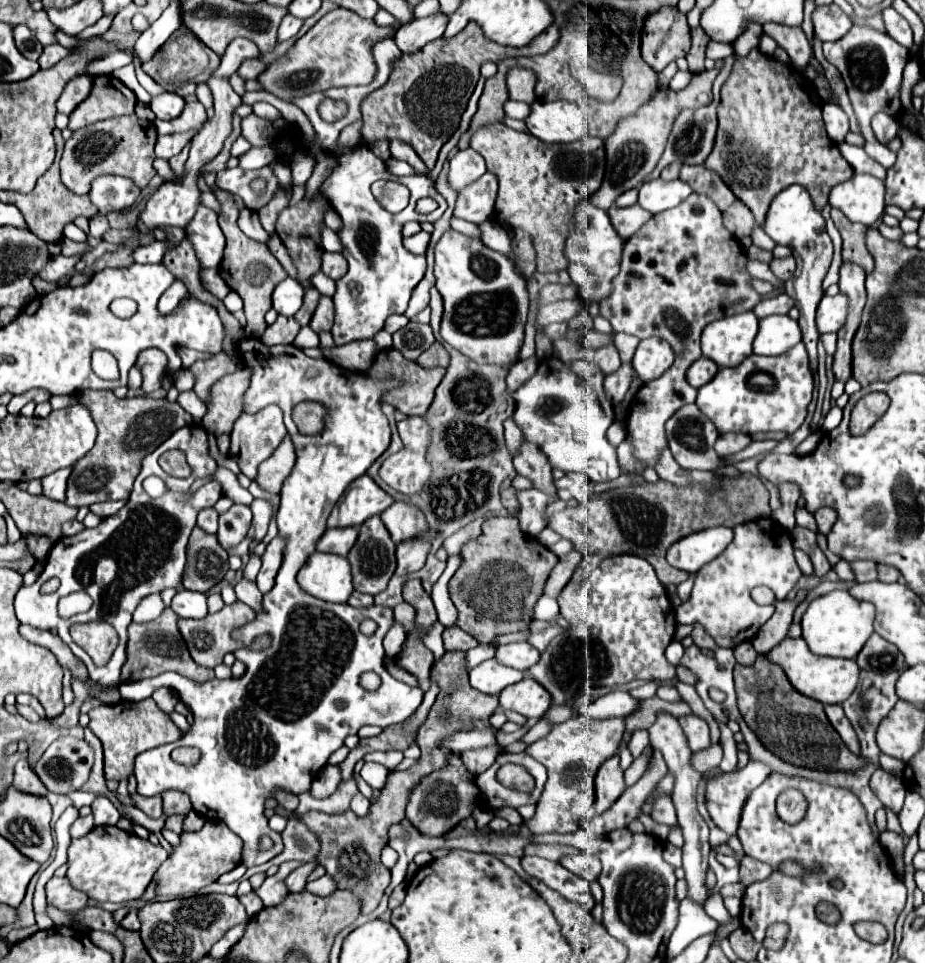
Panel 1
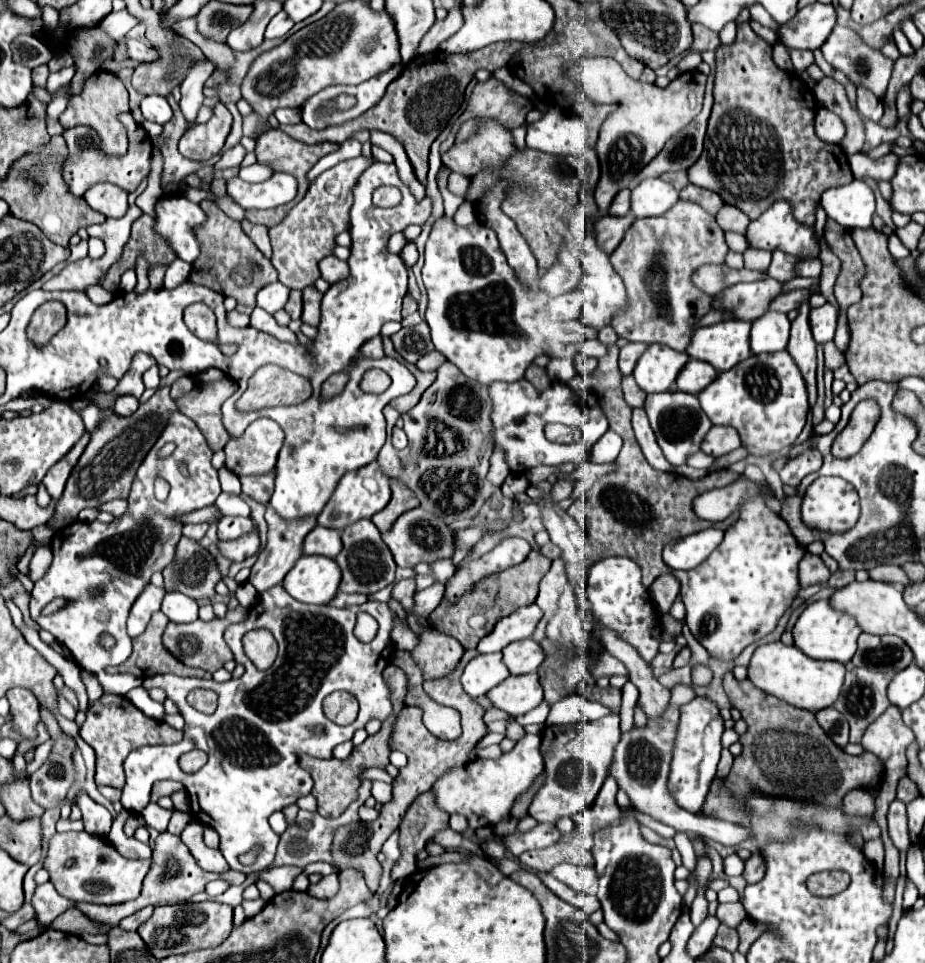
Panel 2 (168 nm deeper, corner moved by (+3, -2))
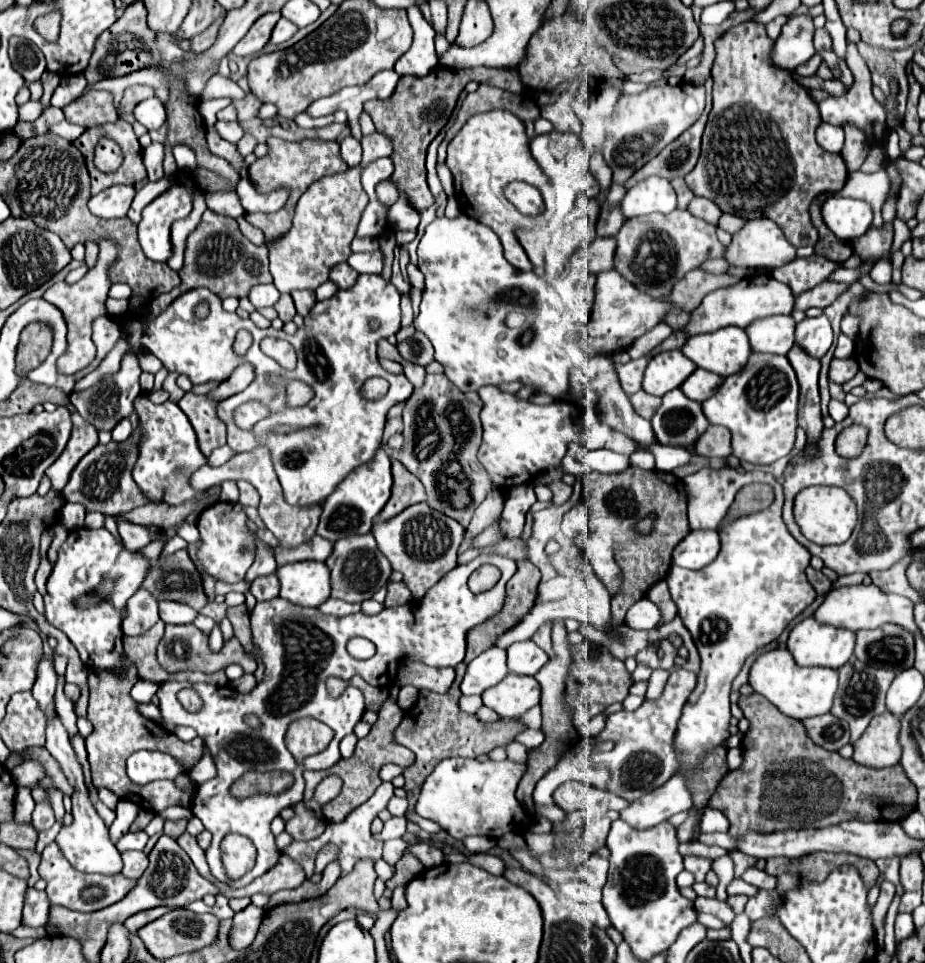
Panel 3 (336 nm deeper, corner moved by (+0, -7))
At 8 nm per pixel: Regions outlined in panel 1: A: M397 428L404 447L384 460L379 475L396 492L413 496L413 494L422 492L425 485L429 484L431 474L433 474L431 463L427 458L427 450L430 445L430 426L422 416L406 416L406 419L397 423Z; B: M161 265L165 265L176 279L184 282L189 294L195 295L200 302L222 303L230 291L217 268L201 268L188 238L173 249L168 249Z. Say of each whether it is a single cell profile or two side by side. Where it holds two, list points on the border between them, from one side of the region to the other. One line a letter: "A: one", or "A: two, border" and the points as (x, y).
A: one
B: two, border (202, 269), (198, 273), (200, 285), (216, 301)

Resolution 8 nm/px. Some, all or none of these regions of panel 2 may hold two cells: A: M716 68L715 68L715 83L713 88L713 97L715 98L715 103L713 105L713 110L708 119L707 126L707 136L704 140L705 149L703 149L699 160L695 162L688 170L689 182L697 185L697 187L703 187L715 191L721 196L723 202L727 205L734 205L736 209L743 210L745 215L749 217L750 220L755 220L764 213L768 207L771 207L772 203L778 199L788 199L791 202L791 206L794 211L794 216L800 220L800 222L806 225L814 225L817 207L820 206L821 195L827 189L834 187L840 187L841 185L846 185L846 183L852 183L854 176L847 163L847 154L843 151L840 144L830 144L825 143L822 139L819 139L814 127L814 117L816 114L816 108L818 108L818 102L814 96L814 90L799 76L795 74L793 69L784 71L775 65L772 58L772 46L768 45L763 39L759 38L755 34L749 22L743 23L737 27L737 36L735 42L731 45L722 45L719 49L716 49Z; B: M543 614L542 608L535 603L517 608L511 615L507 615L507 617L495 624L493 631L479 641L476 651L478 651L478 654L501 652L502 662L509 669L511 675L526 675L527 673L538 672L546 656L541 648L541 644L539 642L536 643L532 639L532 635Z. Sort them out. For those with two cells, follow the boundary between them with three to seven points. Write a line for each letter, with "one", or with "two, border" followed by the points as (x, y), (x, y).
A: one
B: two, border (531, 638), (520, 638), (509, 642), (499, 651)

